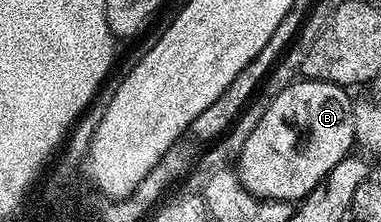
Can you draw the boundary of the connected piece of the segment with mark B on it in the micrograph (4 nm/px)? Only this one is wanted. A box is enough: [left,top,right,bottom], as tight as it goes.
[234,80,356,202]

